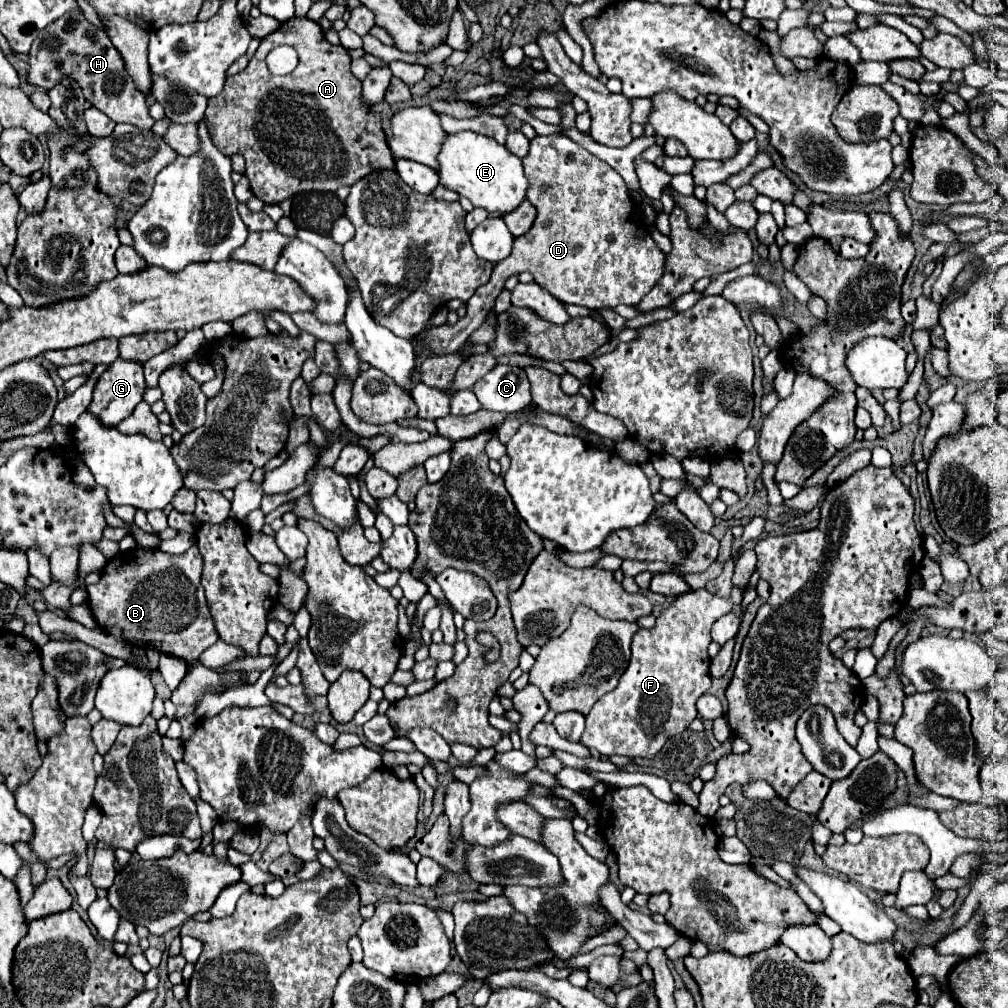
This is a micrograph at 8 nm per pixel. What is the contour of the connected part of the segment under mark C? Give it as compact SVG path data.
M495 366L489 374L479 378L471 388L485 410L519 412L531 404L531 388L523 368Z

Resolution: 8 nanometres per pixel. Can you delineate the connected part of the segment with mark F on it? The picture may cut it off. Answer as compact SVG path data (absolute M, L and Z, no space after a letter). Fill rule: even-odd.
M701 588L695 592L685 592L677 596L677 600L663 610L663 614L657 618L657 624L653 630L637 630L631 644L631 660L623 676L619 678L619 686L605 694L587 714L587 726L581 736L581 744L587 748L595 748L603 756L619 754L627 758L653 758L663 744L681 732L687 730L693 718L697 718L695 702L701 694L705 694L711 686L709 676L709 654L707 646L711 642L711 626L717 618L731 612L735 604L735 594L731 598L719 598L711 594L709 590Z

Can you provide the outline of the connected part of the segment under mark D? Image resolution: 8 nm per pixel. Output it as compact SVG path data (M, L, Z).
M549 134L549 136L537 136L531 140L529 154L523 158L525 176L529 178L529 196L527 200L537 208L537 218L527 234L515 240L511 256L497 262L491 274L491 280L477 288L473 298L467 302L467 316L459 318L457 324L429 328L421 336L415 338L415 354L423 352L425 348L433 352L457 352L469 338L473 330L477 330L483 322L487 322L495 298L501 294L505 280L511 274L519 272L531 272L535 282L551 292L555 298L559 298L565 304L577 304L591 310L601 308L615 308L619 304L637 304L663 276L665 266L665 254L659 250L655 240L651 238L647 226L643 226L637 220L637 228L631 220L633 216L633 200L627 192L627 186L623 178L603 160L589 154L585 148L575 144L563 134Z

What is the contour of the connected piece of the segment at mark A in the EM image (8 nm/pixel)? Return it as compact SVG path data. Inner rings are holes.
M291 18L287 22L283 22L275 32L271 32L269 36L265 36L255 52L255 56L249 60L249 66L245 70L241 70L239 74L235 76L229 76L225 80L225 88L219 96L211 98L209 100L209 106L207 106L207 112L205 112L205 118L209 120L209 130L213 132L213 142L217 144L217 148L225 154L225 156L233 156L233 154L241 154L245 158L245 176L249 178L249 184L251 184L251 192L263 200L265 204L279 204L283 202L285 198L297 194L297 192L335 192L339 186L351 186L355 184L357 180L361 180L363 176L367 176L369 172L375 172L375 170L389 170L389 168L395 168L395 160L391 156L391 150L387 146L387 140L385 140L385 134L383 134L383 128L381 128L381 116L379 114L373 114L369 108L365 108L361 104L361 82L351 74L349 70L349 64L351 64L351 58L347 54L347 50L343 46L333 46L325 40L323 36L323 30L319 24L315 24L313 20L309 18ZM281 44L287 44L291 48L297 50L299 54L299 64L297 68L287 74L287 76L273 76L269 70L267 70L267 64L265 64L265 56L269 54L269 50L273 50L275 46L281 46Z

